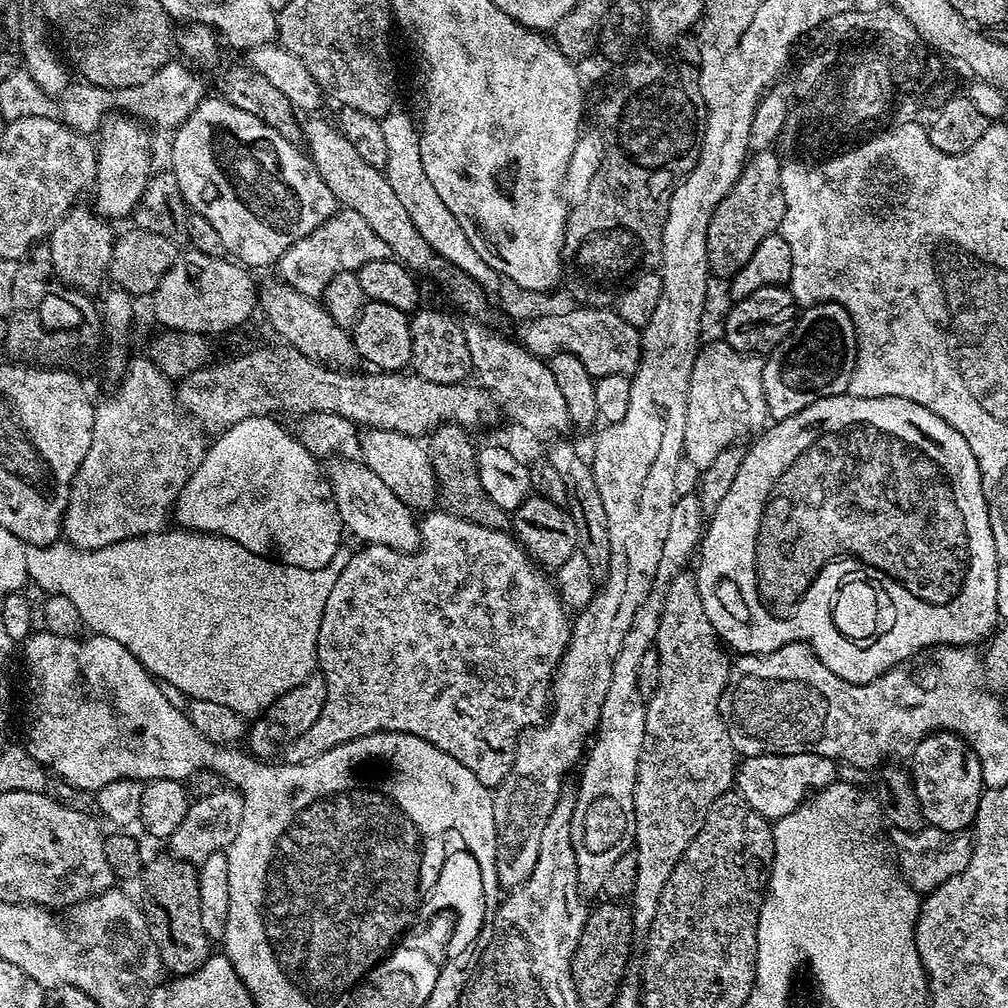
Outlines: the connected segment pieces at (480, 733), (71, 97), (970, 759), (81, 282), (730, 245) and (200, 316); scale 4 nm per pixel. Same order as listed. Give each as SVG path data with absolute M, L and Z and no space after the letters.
M428 510L423 516L419 521L420 547L415 552L399 552L390 546L370 544L361 547L361 552L353 551L349 555L346 570L342 570L338 582L334 582L334 590L330 590L330 598L326 598L322 626L318 626L316 659L319 675L326 682L326 706L322 706L318 722L314 722L314 726L310 726L302 738L290 742L290 746L284 749L283 763L305 764L346 742L375 732L409 732L411 736L430 742L438 750L450 754L450 758L462 762L462 766L466 766L466 770L470 770L478 782L482 782L489 790L495 790L512 773L516 746L521 736L533 726L543 724L549 715L552 681L572 633L569 613L561 603L557 589L536 573L537 565L530 559L529 553L519 539L511 535L508 537L507 531L478 526L447 510Z
M173 58L162 66L162 70L158 74L154 74L142 86L119 88L114 91L110 88L89 84L77 84L76 87L73 85L63 95L61 106L59 103L59 117L68 127L83 134L83 132L92 132L97 127L98 130L101 127L100 122L118 104L125 108L127 115L139 116L138 114L140 114L141 121L146 120L158 124L162 128L174 130L184 124L206 96L203 82L191 70L194 71L187 63Z
M933 732L921 744L916 745L910 757L910 773L912 784L917 792L918 802L921 803L922 814L931 827L941 828L947 832L964 832L973 827L976 818L976 807L980 795L984 793L982 766L978 754L961 736L954 732Z
M73 206L65 216L54 226L54 230L46 237L46 245L50 252L50 260L53 262L53 269L61 283L69 288L74 288L87 294L95 294L103 286L108 276L108 267L112 257L112 245L114 243L113 225L97 214L91 207L80 208Z
M771 149L753 153L734 187L715 208L707 227L707 262L713 277L730 280L739 275L760 242L779 231L786 208L782 164L781 157Z
M191 250L185 252L185 256L184 253L177 255L174 266L166 270L166 278L158 282L151 297L157 322L174 332L193 332L207 337L211 337L212 332L228 332L246 323L248 315L258 308L258 288L248 277L249 269L228 258L210 258Z

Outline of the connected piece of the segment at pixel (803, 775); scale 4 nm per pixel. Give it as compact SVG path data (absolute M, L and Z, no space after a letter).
M796 754L745 757L736 769L735 789L743 797L745 804L764 819L775 822L788 813L792 813L798 805L837 781L837 761L824 755Z

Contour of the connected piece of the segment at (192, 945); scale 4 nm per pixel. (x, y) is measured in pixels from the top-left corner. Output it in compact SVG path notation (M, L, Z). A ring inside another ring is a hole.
M163 854L157 860L150 859L143 869L144 900L142 907L148 918L148 929L158 946L160 962L165 973L173 977L186 976L198 970L210 955L210 941L201 923L199 902L199 878L197 869L185 860L173 860Z

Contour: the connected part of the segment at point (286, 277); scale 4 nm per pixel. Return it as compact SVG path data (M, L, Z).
M337 210L322 226L315 228L306 238L294 242L280 255L278 261L279 279L294 290L311 297L319 297L328 283L343 272L360 271L366 262L386 260L392 256L390 246L370 230L370 225L361 216L347 210Z

